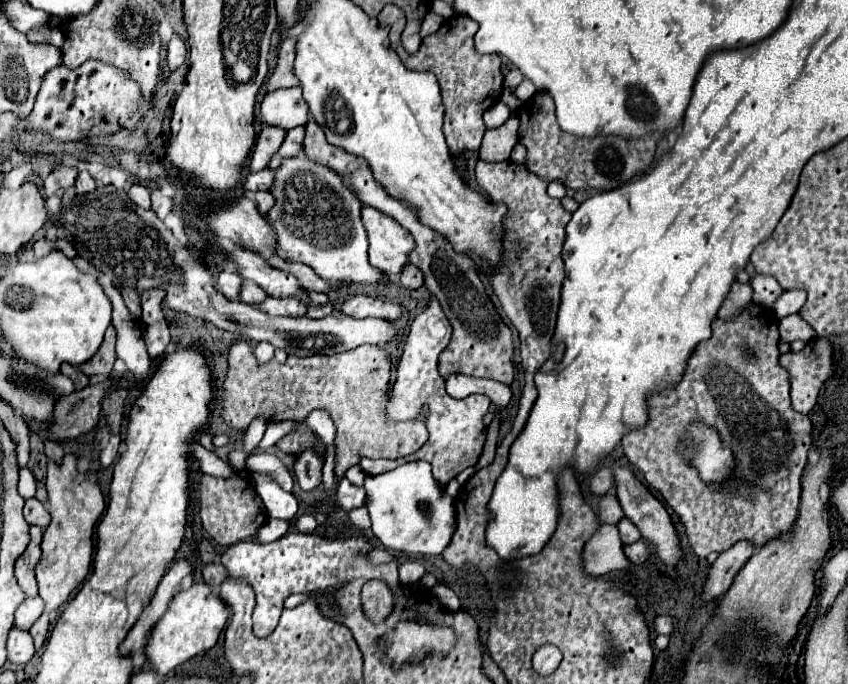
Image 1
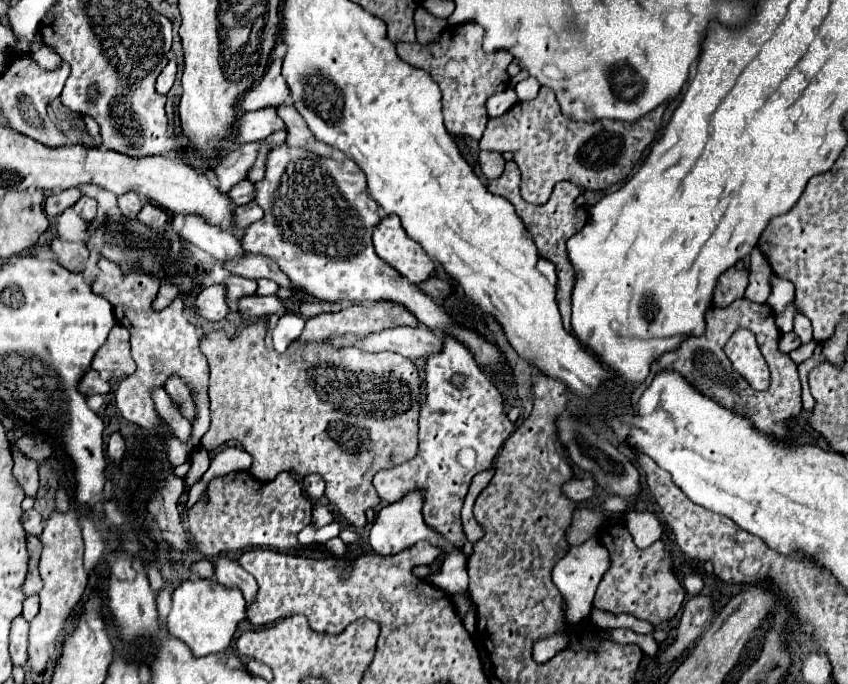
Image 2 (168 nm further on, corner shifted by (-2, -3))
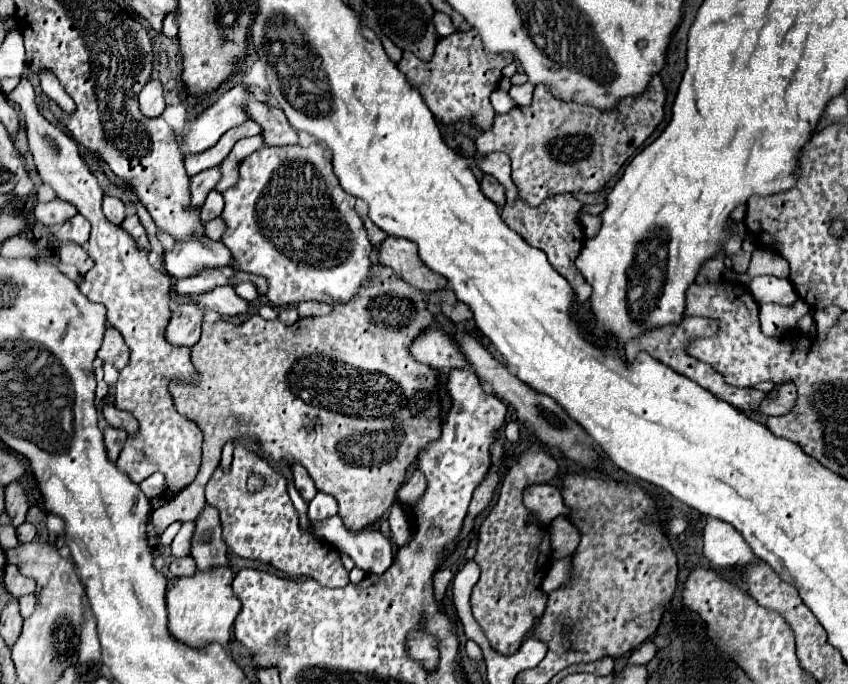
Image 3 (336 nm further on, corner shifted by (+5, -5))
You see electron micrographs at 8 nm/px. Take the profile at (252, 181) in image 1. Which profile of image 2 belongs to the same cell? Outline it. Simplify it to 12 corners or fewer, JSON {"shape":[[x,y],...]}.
{"shape":[[243,180],[229,190],[235,206],[255,198],[255,184]]}

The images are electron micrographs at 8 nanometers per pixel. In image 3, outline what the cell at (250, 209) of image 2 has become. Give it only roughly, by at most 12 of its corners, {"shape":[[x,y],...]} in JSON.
{"shape":[[222,218],[204,224],[204,236],[220,240],[224,232]]}

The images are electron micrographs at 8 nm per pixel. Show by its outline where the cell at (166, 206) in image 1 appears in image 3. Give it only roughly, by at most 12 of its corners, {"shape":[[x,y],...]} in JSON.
{"shape":[[136,214],[126,216],[120,228],[136,240],[138,248],[150,250],[144,226]]}

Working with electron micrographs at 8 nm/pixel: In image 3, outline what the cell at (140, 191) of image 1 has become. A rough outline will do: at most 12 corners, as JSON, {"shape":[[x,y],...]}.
{"shape":[[104,196],[102,212],[112,224],[126,218],[124,202]]}

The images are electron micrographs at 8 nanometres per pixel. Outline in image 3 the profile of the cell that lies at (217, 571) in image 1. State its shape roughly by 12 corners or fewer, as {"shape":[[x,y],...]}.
{"shape":[[190,556],[172,564],[176,576],[192,576],[196,564]]}

